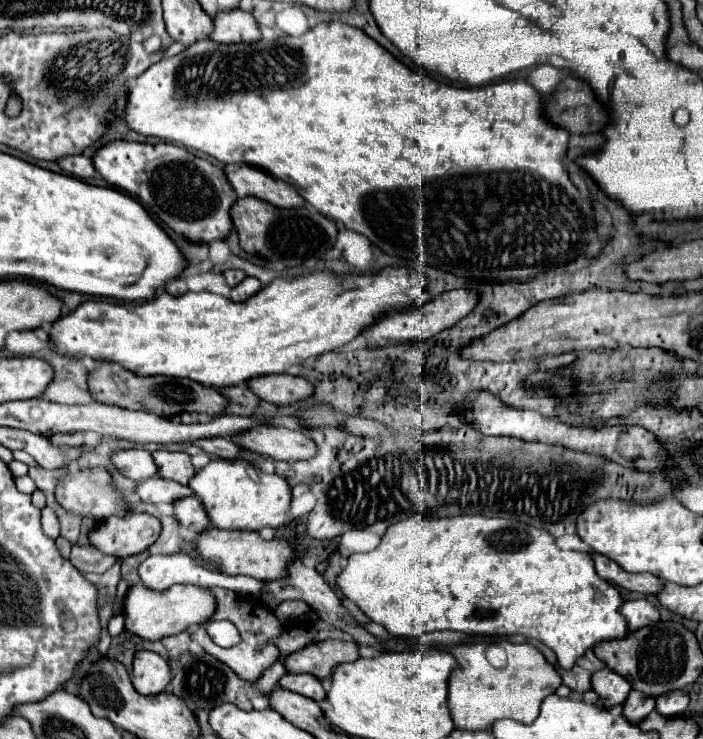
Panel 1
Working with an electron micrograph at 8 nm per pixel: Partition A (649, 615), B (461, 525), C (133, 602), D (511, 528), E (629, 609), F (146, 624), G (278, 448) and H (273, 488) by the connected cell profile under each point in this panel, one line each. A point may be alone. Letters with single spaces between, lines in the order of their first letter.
A E
B D
C F
G
H

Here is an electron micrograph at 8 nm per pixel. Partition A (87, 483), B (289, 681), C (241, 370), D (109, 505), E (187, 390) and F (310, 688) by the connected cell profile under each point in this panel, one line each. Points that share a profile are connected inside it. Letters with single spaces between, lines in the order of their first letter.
A D
B F
C
E

